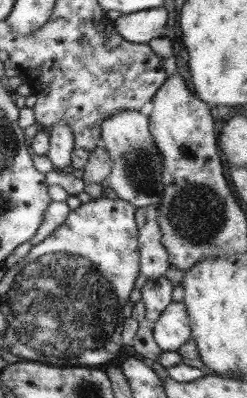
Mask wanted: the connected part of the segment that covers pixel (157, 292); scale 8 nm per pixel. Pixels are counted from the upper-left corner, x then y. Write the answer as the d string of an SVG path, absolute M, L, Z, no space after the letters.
M166 277L146 279L140 288L140 301L145 305L144 318L154 323L161 311L171 302L171 290L174 285Z

